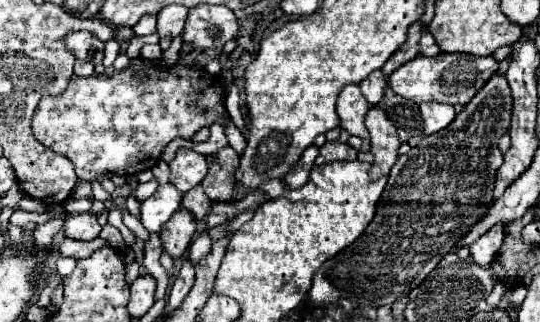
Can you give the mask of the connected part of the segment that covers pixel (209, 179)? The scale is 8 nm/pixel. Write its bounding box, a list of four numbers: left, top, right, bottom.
[201,147,239,201]

